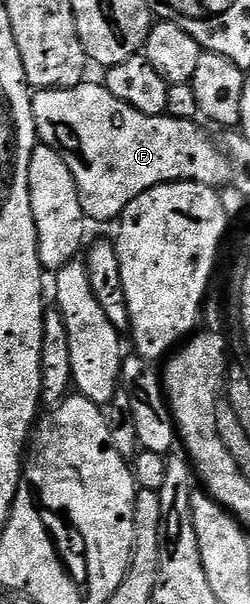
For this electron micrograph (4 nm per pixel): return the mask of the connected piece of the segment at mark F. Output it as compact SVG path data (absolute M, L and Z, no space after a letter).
M85 83L73 89L38 89L32 94L32 110L36 124L37 138L49 145L70 167L74 175L82 211L89 222L115 222L124 208L138 195L159 185L169 185L171 181L197 181L200 185L221 187L233 180L232 162L219 144L216 145L199 129L196 121L183 121L167 115L151 117L134 111L130 103L114 99L102 83Z

